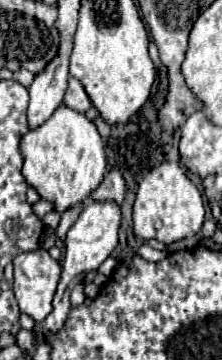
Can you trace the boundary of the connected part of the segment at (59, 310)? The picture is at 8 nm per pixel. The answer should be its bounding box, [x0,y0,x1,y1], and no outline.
[35,199,121,341]

